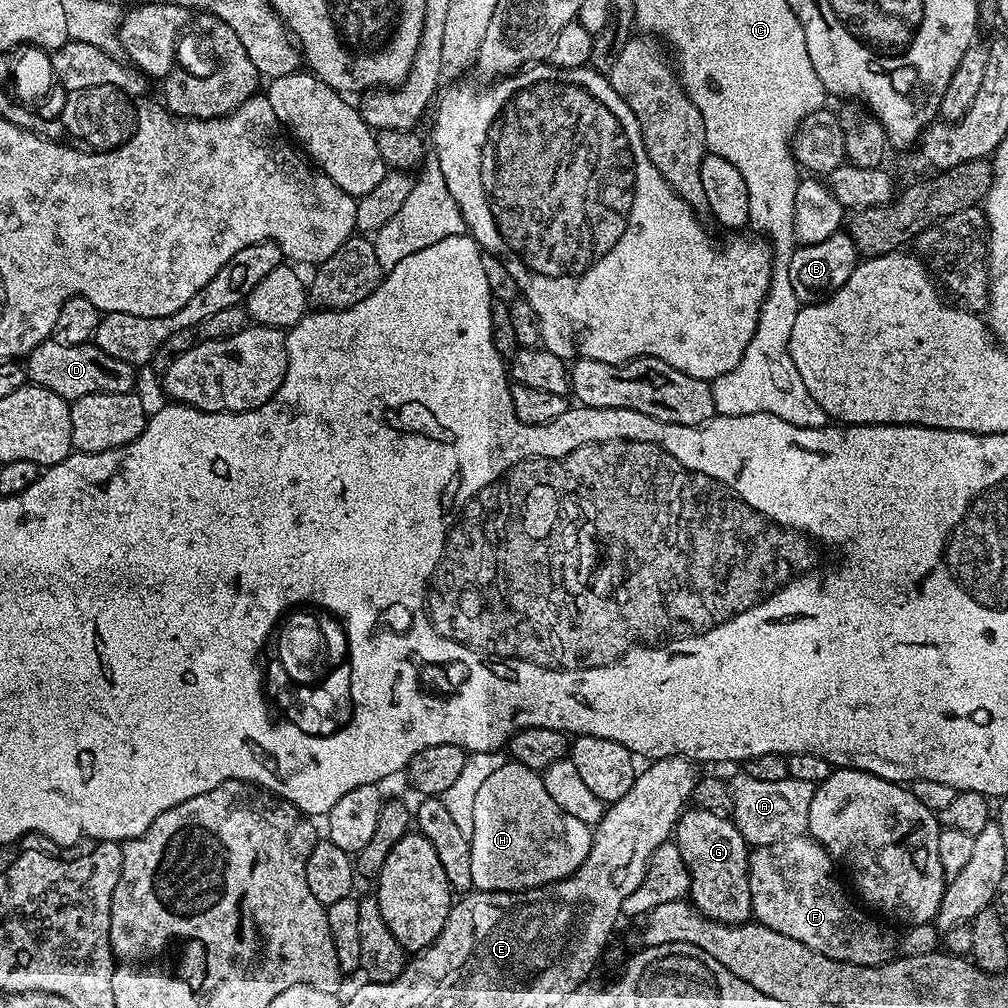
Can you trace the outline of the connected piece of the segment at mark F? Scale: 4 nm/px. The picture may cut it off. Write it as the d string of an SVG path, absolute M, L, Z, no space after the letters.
M791 836L785 840L779 840L773 844L761 844L751 849L748 858L748 877L750 878L750 898L752 899L752 914L759 923L766 925L770 930L778 930L778 934L786 934L786 938L794 938L794 942L802 942L802 946L810 946L810 950L818 950L818 954L826 954L835 960L850 962L851 964L883 964L893 955L892 948L888 945L888 940L884 937L884 932L868 916L859 916L852 912L852 904L848 901L848 896L844 893L844 888L832 877L832 867L834 861L830 853L817 844L811 836Z

